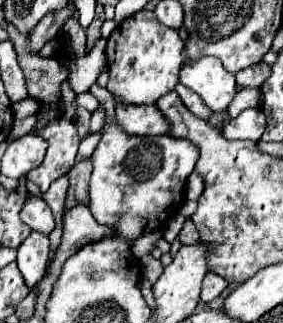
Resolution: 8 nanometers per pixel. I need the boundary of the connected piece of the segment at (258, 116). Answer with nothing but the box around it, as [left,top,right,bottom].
[221,107,266,141]

